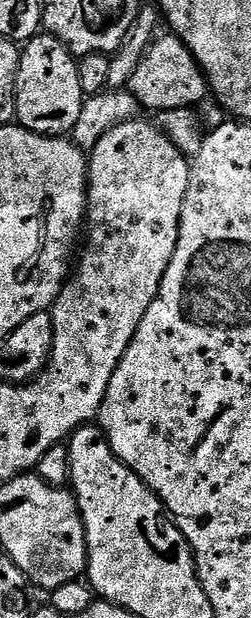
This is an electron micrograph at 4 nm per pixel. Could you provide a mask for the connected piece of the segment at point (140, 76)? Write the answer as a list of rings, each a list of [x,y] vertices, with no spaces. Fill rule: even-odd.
[[[174,34],[160,35],[152,40],[147,53],[141,58],[137,70],[133,70],[133,78],[129,91],[135,95],[142,109],[156,114],[182,108],[195,108],[203,99],[208,99],[207,76],[201,70],[193,54]],[[163,36],[163,37],[162,37]]]

